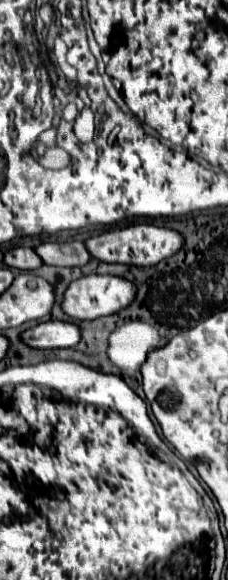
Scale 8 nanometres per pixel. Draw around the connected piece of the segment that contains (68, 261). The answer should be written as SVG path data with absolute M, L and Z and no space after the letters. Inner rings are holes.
M46 242L36 246L34 250L40 256L40 260L50 266L72 268L72 266L84 266L90 260L90 254L82 242L64 242L64 244Z

